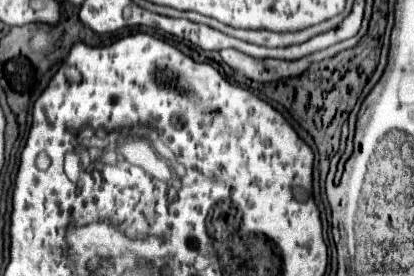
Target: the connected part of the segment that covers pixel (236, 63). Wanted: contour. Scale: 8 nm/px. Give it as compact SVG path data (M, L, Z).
M353 38L353 40L345 40L345 42L339 42L323 52L315 52L311 56L305 56L301 60L295 60L295 62L285 62L285 60L259 60L259 58L253 58L249 54L243 54L239 50L221 50L221 58L235 70L235 72L241 72L245 74L247 78L255 80L255 82L279 82L279 80L289 80L289 78L297 78L301 76L303 72L309 70L311 64L317 64L325 58L333 58L337 56L341 50L349 48L349 46L355 46L359 40Z

